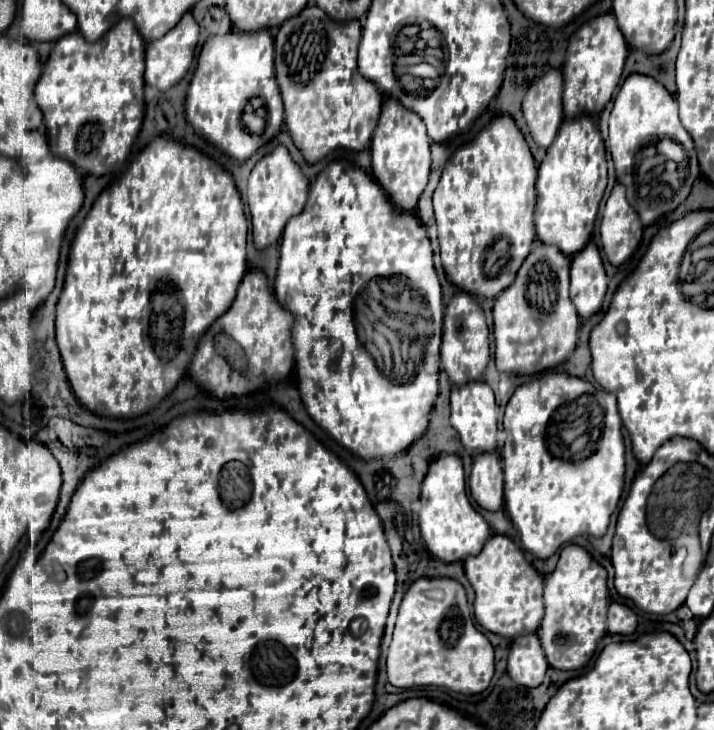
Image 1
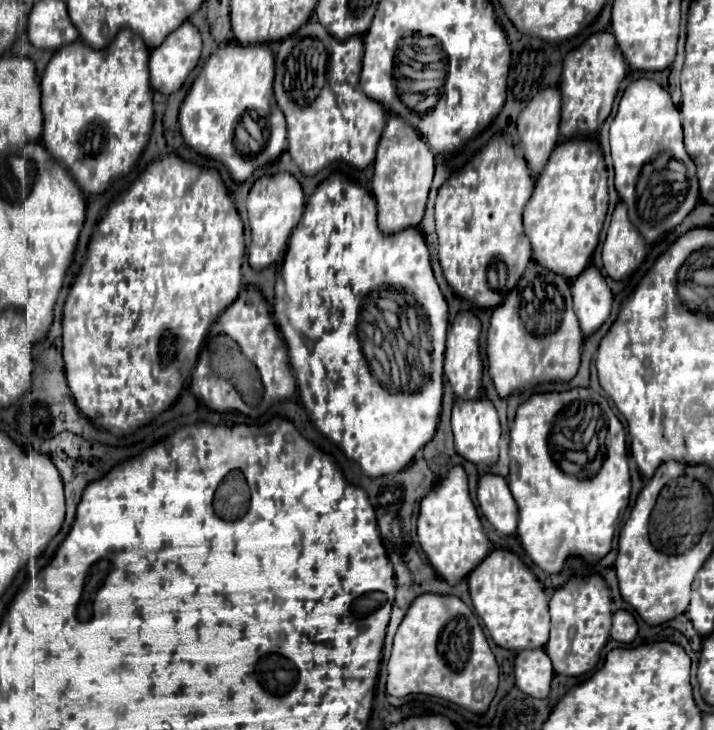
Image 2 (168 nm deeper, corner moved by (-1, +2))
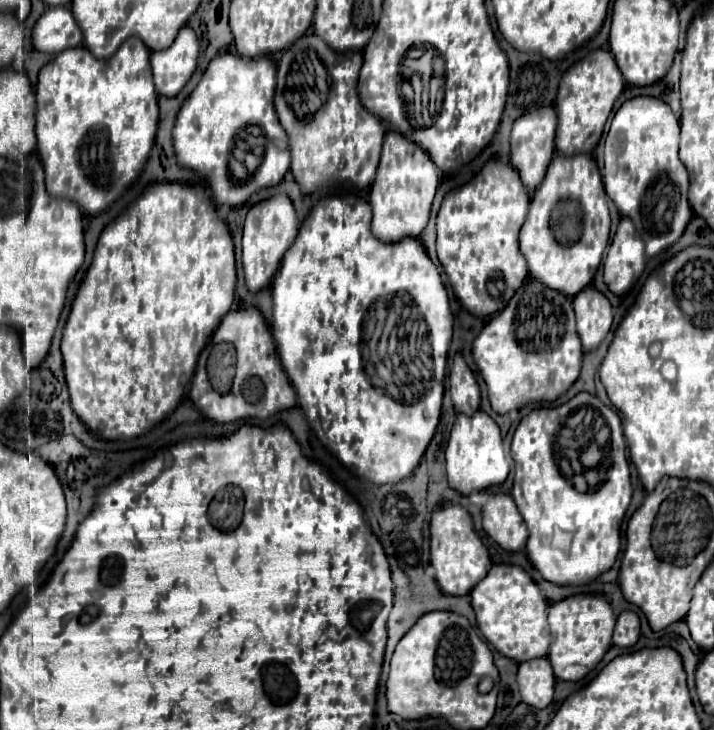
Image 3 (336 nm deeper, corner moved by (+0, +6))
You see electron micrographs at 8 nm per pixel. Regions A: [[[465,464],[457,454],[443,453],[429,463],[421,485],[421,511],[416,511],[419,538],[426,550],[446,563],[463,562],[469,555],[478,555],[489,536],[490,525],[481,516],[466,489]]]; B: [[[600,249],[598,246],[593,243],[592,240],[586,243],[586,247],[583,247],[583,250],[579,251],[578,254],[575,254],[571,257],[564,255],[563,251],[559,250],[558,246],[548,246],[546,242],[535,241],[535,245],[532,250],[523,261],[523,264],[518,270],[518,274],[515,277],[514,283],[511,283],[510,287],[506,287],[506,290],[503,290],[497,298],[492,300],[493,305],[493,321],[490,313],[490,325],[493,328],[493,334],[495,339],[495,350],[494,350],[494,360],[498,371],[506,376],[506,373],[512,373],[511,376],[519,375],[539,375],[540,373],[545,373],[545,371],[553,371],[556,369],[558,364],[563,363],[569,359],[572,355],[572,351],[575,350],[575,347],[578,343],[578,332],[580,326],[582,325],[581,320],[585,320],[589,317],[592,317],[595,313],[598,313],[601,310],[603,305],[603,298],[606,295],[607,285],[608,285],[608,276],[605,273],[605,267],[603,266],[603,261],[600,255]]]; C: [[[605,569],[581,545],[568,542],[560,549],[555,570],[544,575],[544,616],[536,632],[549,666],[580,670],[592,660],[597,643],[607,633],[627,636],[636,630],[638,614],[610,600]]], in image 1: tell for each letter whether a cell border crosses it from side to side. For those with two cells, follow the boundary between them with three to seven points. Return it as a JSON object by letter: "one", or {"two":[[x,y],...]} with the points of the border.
{"A":"one","B":{"two":[[571,257],[569,295],[575,307],[575,312],[581,319]]},"C":{"two":[[611,601],[608,604],[605,622],[607,632]]}}

